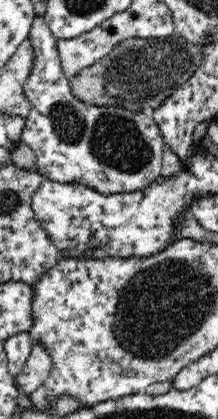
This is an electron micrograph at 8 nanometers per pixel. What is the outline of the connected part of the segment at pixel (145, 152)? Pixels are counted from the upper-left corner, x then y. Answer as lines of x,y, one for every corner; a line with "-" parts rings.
37,16
29,29
29,38
35,51
31,75
24,85
25,95
31,104
27,124
23,128
21,141
35,152
37,167
46,179
59,183
87,186
103,195
143,191
160,176
165,140
159,126
147,111
131,111
117,105
93,105
77,99
72,92
68,76
61,70
56,38
44,17

